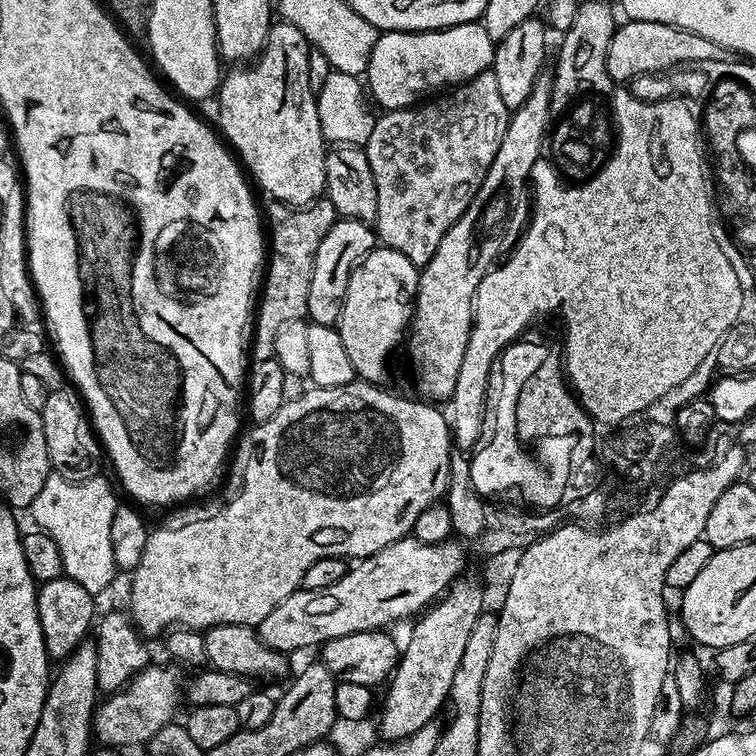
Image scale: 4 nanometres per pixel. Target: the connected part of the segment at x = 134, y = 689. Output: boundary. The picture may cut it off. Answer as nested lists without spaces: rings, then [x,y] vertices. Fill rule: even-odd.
[[[149,663],[125,688],[99,701],[92,718],[92,734],[97,745],[117,750],[123,750],[127,744],[144,746],[159,728],[173,723],[172,715],[180,704],[176,687],[180,684],[181,669],[168,664]]]

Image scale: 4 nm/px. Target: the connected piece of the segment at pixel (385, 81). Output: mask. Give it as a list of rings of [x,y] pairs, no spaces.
[[[480,22],[459,24],[453,28],[437,28],[435,32],[386,32],[378,38],[369,56],[366,88],[371,99],[376,99],[381,104],[381,109],[410,108],[441,90],[464,84],[478,74],[489,71],[495,56],[496,44],[490,34],[486,34],[484,25]]]

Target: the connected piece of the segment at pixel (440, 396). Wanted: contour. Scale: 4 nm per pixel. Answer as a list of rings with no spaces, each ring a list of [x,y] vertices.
[[[470,209],[465,210],[462,218],[446,230],[434,258],[420,268],[420,285],[416,291],[416,302],[410,331],[406,336],[408,356],[416,371],[416,388],[421,397],[428,402],[451,401],[454,382],[458,382],[458,366],[466,354],[468,339],[472,333],[472,310],[476,291],[484,277],[476,268],[472,272],[466,268],[468,254],[468,234],[470,234]]]

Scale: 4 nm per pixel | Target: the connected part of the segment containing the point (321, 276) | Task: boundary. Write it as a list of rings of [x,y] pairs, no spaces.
[[[337,219],[328,227],[328,233],[316,247],[314,266],[310,274],[310,294],[308,295],[307,319],[313,324],[335,325],[340,319],[340,311],[346,298],[348,279],[352,270],[377,247],[378,237],[371,227],[360,220]]]

